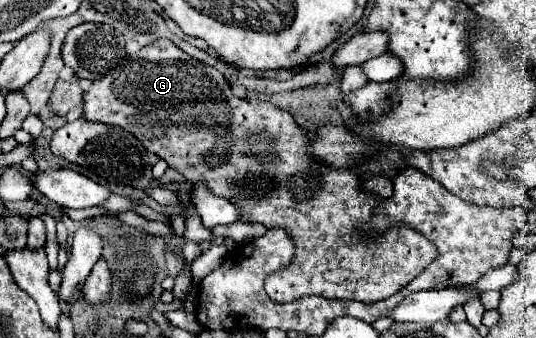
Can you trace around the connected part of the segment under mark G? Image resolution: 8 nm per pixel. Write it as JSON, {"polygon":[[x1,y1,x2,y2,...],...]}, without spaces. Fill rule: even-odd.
{"polygon":[[153,41,137,55,127,57,119,67,93,81,93,85,83,93,83,119,91,123,117,125,129,131,145,145,147,151,155,153,167,161,169,167,183,173,187,181,203,181,215,195,229,199,241,211,245,221,263,223,267,229,285,229,295,239,297,253,287,267,267,275,265,279,265,291,277,303,295,301,305,295,355,299,365,303,381,301,397,293,437,259,437,247,409,227,393,227,377,239,359,235,357,229,369,229,371,215,377,213,379,207,379,197,359,189,353,169,349,169,349,173,335,173,335,169,313,161,307,155,311,135,297,127,287,111,269,103,253,105,235,97,225,77,217,69,189,57,173,41],[245,177,271,177,275,185,271,191,261,195,243,193,237,183],[325,217,329,223,323,221]]}

